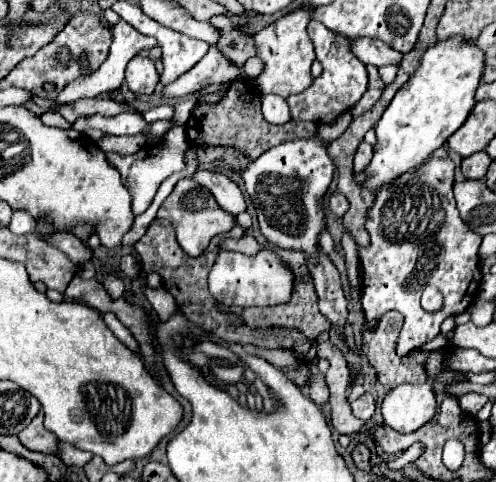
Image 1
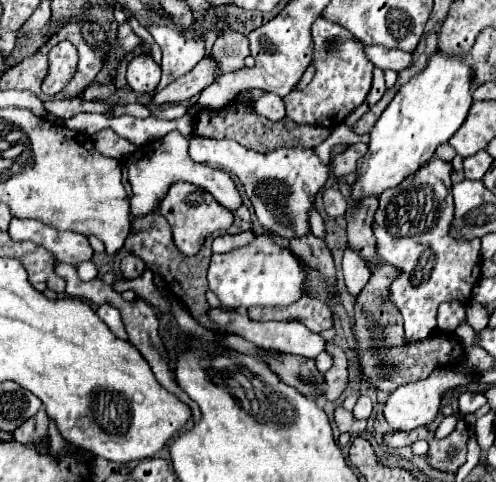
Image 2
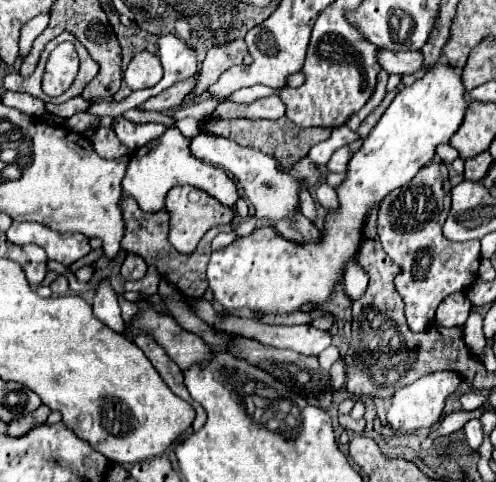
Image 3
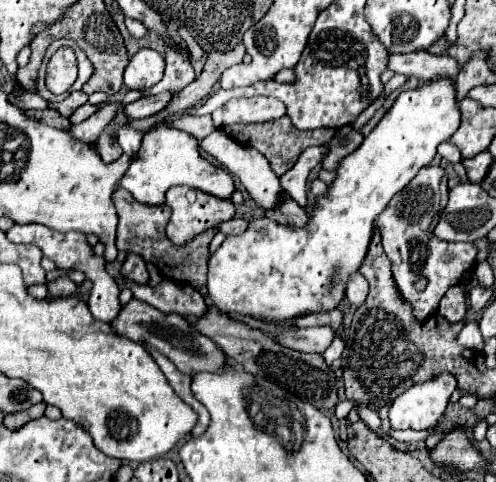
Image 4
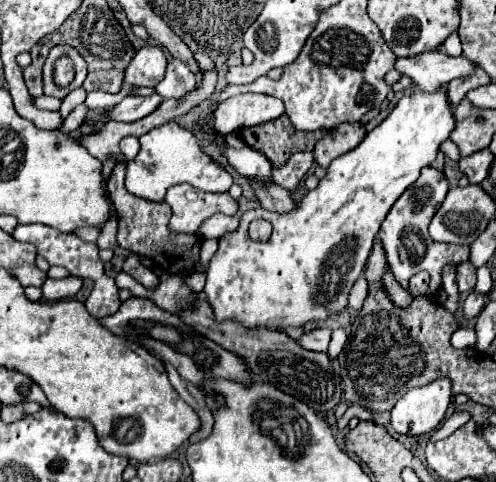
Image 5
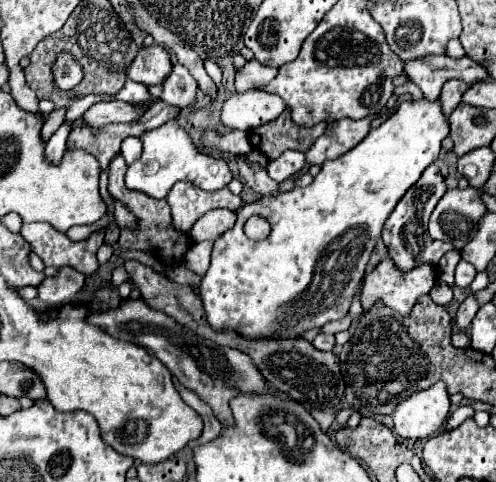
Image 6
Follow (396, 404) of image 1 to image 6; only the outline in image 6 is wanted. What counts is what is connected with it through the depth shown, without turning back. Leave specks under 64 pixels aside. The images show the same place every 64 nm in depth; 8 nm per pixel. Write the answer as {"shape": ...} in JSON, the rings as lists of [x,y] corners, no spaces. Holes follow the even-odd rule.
{"shape":[[[446,384],[414,392],[394,410],[394,430],[402,438],[430,438],[444,426],[450,412]]]}

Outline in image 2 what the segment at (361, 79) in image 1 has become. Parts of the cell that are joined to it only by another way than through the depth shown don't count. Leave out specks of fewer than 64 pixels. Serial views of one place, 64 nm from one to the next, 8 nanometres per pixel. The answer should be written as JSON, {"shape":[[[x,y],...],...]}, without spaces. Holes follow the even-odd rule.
{"shape":[[[324,16],[312,24],[312,40],[312,66],[316,68],[316,74],[304,90],[292,90],[288,96],[284,96],[286,118],[296,124],[334,128],[366,100],[372,88],[374,64],[368,60],[364,44],[356,40],[352,32]]]}

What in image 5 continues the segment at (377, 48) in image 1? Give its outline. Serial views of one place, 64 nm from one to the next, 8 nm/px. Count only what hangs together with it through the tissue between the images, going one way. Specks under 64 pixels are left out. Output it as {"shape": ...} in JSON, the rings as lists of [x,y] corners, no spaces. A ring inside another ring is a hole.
{"shape":[[[436,50],[436,52],[424,52],[420,56],[398,58],[396,70],[412,78],[422,92],[434,94],[454,78],[472,76],[476,72],[476,64],[472,64],[466,56],[452,58]]]}

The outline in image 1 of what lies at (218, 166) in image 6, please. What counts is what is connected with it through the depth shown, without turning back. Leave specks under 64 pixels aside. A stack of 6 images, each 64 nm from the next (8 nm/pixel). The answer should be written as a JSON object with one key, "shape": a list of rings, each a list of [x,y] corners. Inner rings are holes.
{"shape":[[[176,126],[176,128],[172,128],[164,136],[162,144],[144,144],[136,154],[130,154],[130,156],[106,154],[108,160],[112,160],[112,164],[120,170],[124,186],[126,186],[126,190],[132,196],[132,212],[134,212],[134,216],[146,212],[146,208],[152,204],[152,198],[158,192],[160,184],[168,176],[172,176],[174,172],[182,172],[186,168],[186,152],[188,152],[186,130],[180,128],[180,126]],[[196,170],[192,178],[200,186],[208,188],[212,192],[212,196],[216,198],[216,202],[226,212],[230,212],[232,216],[238,216],[238,212],[246,210],[246,204],[244,204],[240,188],[226,174],[222,174],[222,172],[210,172],[210,170]]]}

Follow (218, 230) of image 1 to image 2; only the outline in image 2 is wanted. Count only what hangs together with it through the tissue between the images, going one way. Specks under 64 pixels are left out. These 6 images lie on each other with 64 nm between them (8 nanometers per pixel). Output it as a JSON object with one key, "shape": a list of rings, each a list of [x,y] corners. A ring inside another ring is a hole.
{"shape":[[[176,182],[166,198],[162,200],[162,206],[160,206],[160,214],[166,216],[166,220],[170,222],[172,226],[172,236],[174,236],[174,244],[176,248],[186,254],[186,256],[192,256],[200,250],[200,244],[206,240],[206,236],[210,236],[212,232],[216,230],[226,230],[230,228],[234,216],[230,210],[226,210],[224,206],[220,206],[212,194],[208,194],[206,190],[194,186],[194,184],[188,184],[188,182]]]}

